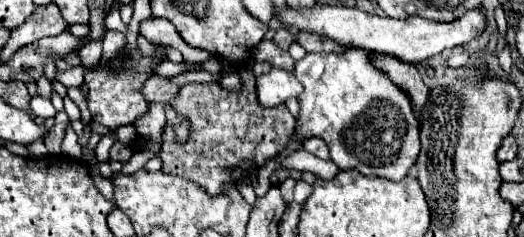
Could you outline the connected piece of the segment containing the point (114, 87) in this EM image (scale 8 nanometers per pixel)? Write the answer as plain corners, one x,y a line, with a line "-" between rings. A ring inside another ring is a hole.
125,46
121,54
117,54
113,60
105,64
109,68
87,68
85,70
85,84
89,86
87,104
93,114
93,120
103,126
109,126
111,130
117,130
119,126
135,124
149,110
149,102
143,98
141,88
145,80
149,80
155,74
155,68
163,60
167,60
163,46
155,46
155,58
143,54
139,48

